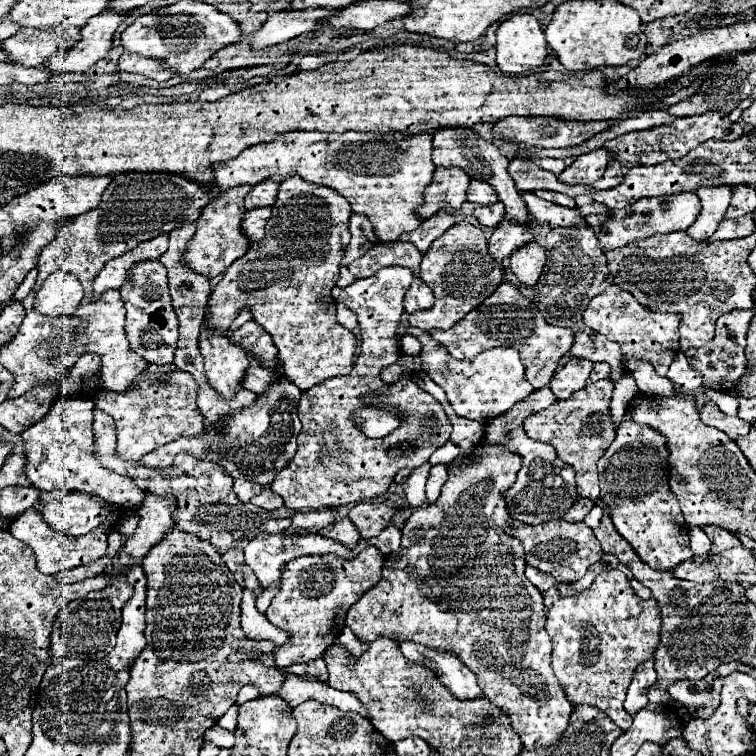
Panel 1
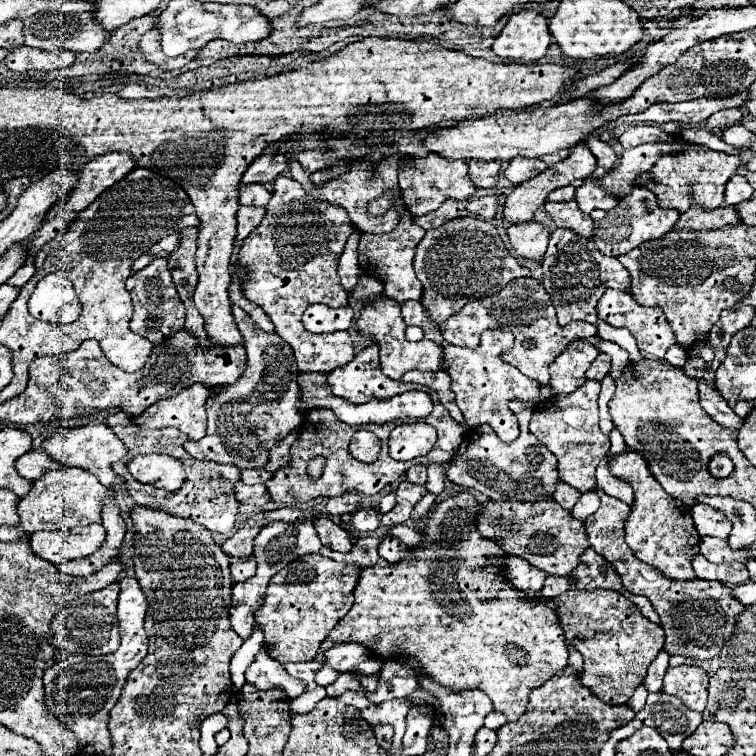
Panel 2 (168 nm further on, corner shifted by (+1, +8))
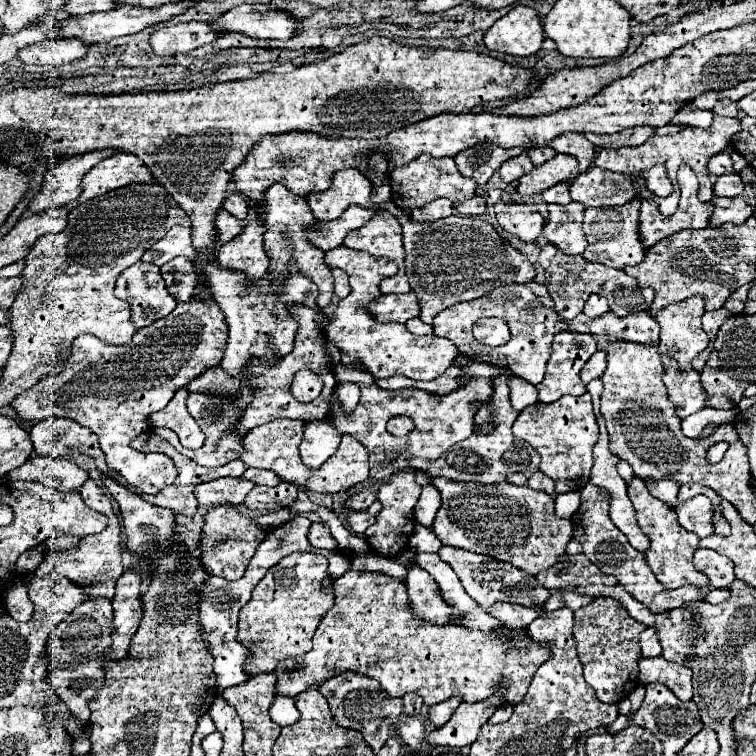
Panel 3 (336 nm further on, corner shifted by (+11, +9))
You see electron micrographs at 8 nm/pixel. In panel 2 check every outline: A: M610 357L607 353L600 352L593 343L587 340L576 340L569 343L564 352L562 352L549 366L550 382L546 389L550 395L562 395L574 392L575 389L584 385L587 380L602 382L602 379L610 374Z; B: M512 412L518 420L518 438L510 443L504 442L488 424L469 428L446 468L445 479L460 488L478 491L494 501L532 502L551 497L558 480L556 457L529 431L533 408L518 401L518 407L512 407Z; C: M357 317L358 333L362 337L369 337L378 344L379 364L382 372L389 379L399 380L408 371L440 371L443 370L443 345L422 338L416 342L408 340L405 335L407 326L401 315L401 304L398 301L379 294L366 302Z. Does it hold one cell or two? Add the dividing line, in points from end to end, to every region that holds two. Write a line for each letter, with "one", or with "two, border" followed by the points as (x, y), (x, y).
A: two, border (600, 352), (585, 370), (585, 377), (587, 379)
B: one
C: one

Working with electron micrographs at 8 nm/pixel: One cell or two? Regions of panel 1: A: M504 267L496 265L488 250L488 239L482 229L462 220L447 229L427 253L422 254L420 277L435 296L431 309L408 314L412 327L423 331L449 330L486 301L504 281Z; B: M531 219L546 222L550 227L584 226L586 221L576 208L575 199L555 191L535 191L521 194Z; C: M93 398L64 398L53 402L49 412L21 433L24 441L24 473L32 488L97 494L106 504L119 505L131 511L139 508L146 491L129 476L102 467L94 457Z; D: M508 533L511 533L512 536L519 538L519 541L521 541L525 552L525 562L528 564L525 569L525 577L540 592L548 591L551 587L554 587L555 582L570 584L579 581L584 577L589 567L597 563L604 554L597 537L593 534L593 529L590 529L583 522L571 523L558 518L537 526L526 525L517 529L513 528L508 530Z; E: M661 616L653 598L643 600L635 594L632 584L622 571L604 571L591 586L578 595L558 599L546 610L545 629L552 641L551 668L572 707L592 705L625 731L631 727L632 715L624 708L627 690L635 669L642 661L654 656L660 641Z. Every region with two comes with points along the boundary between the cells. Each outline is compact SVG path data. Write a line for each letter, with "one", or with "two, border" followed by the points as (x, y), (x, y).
A: one
B: two, border (533, 194), (545, 200), (575, 208)
C: one
D: two, border (528, 565), (530, 564), (540, 571), (548, 572), (555, 581)
E: one

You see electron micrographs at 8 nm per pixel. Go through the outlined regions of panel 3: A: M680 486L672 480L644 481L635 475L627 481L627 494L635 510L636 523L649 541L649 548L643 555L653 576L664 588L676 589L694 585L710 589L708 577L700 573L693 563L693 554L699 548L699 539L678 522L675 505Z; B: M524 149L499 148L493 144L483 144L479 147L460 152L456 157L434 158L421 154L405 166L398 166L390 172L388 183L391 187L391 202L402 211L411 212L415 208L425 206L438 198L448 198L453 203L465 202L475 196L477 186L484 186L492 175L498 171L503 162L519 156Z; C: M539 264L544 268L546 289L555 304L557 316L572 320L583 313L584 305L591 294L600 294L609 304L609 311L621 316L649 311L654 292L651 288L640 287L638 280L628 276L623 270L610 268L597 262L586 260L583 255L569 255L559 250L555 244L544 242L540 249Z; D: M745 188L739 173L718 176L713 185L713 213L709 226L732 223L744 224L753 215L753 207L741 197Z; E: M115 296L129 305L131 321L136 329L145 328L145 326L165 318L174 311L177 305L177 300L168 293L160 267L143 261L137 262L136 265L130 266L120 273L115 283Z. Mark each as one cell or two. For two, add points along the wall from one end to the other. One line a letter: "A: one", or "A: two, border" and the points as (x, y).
A: two, border (646, 481), (647, 489), (657, 499), (674, 507)
B: two, border (454, 157), (453, 160), (457, 169), (464, 176), (471, 177), (477, 185)
C: one
D: two, border (713, 195), (721, 197), (740, 196)
E: one

